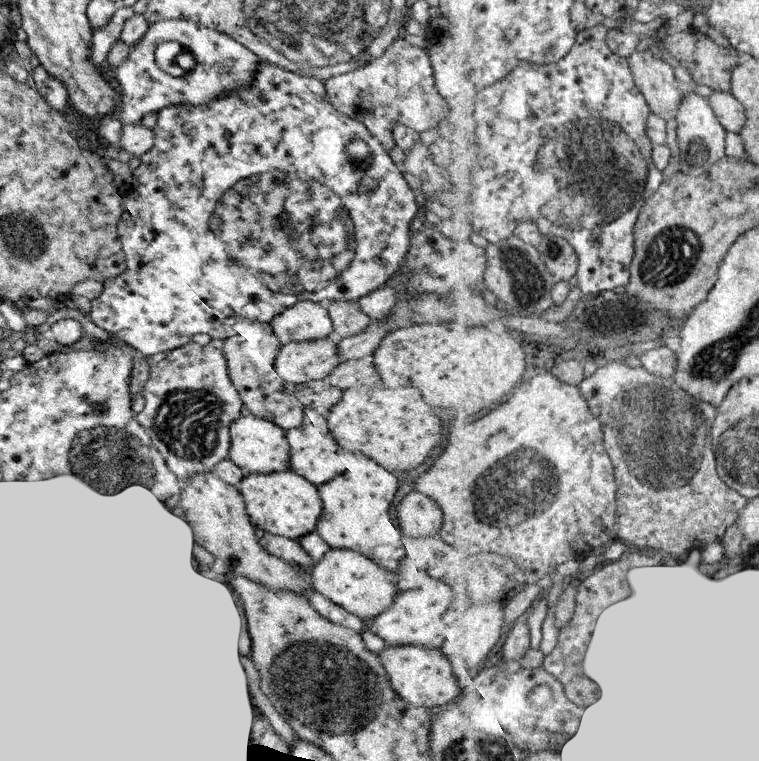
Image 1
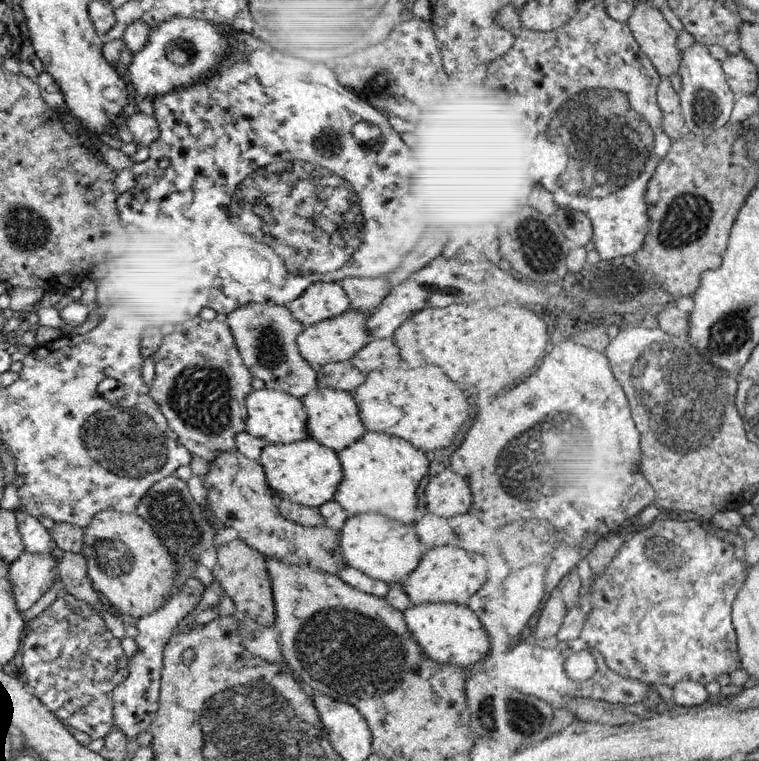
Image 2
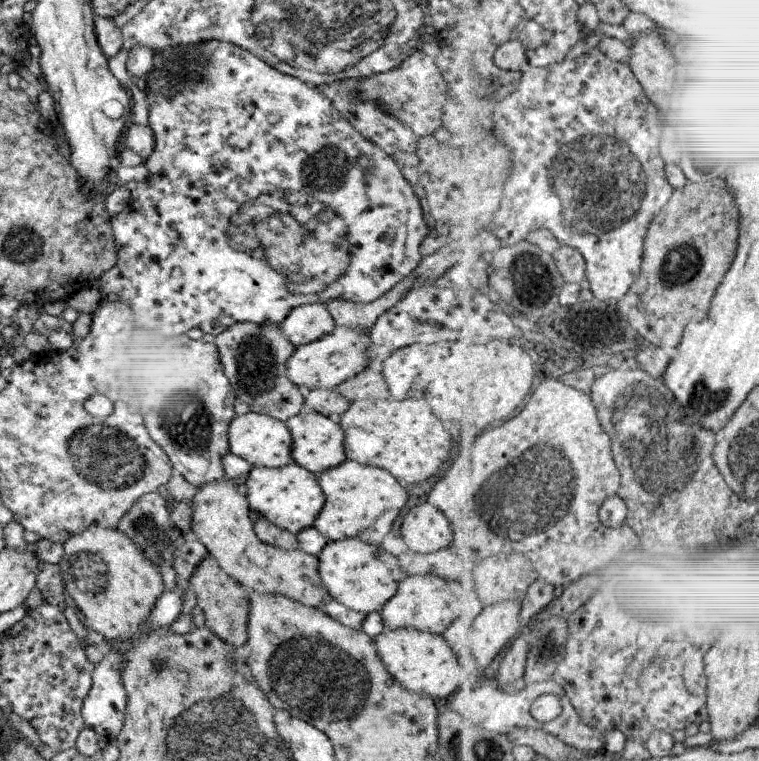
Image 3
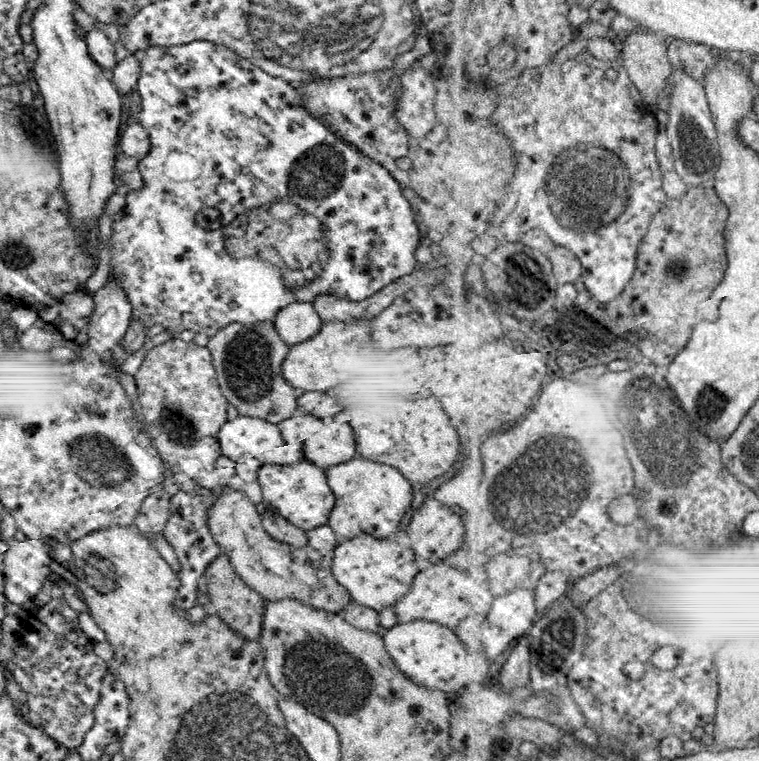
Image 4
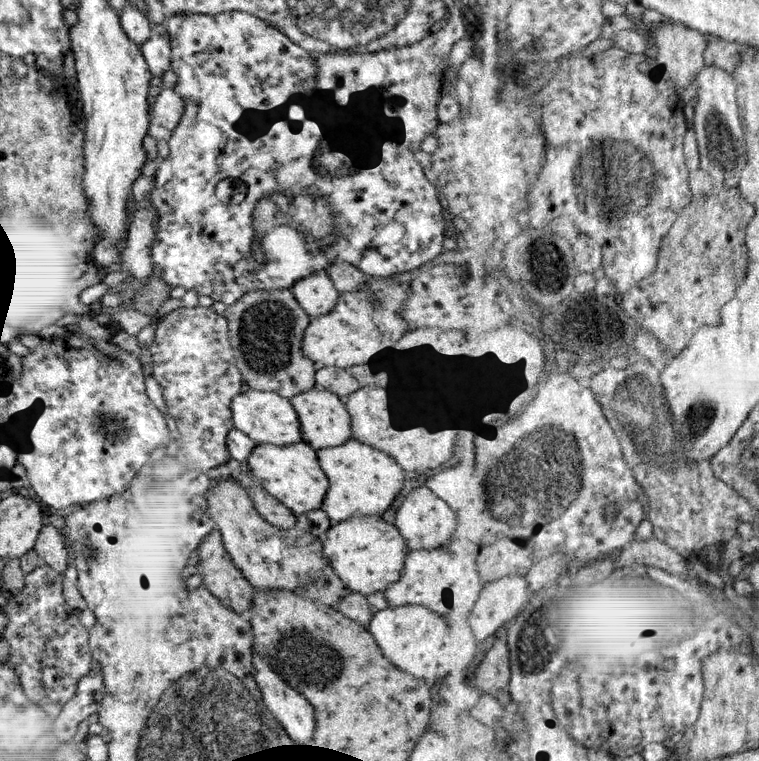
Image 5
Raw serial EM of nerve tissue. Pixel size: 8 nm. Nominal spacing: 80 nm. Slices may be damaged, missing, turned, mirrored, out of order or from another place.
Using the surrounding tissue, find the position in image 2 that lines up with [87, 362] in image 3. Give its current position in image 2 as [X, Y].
[101, 349]

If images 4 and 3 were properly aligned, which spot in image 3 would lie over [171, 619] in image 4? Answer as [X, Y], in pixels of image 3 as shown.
[163, 622]

